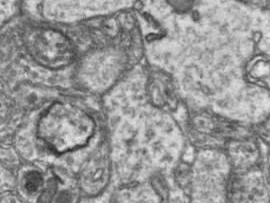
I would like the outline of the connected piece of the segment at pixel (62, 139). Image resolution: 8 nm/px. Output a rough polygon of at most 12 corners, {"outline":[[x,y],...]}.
{"outline":[[70,103],[40,118],[38,136],[59,153],[84,146],[93,119]]}

